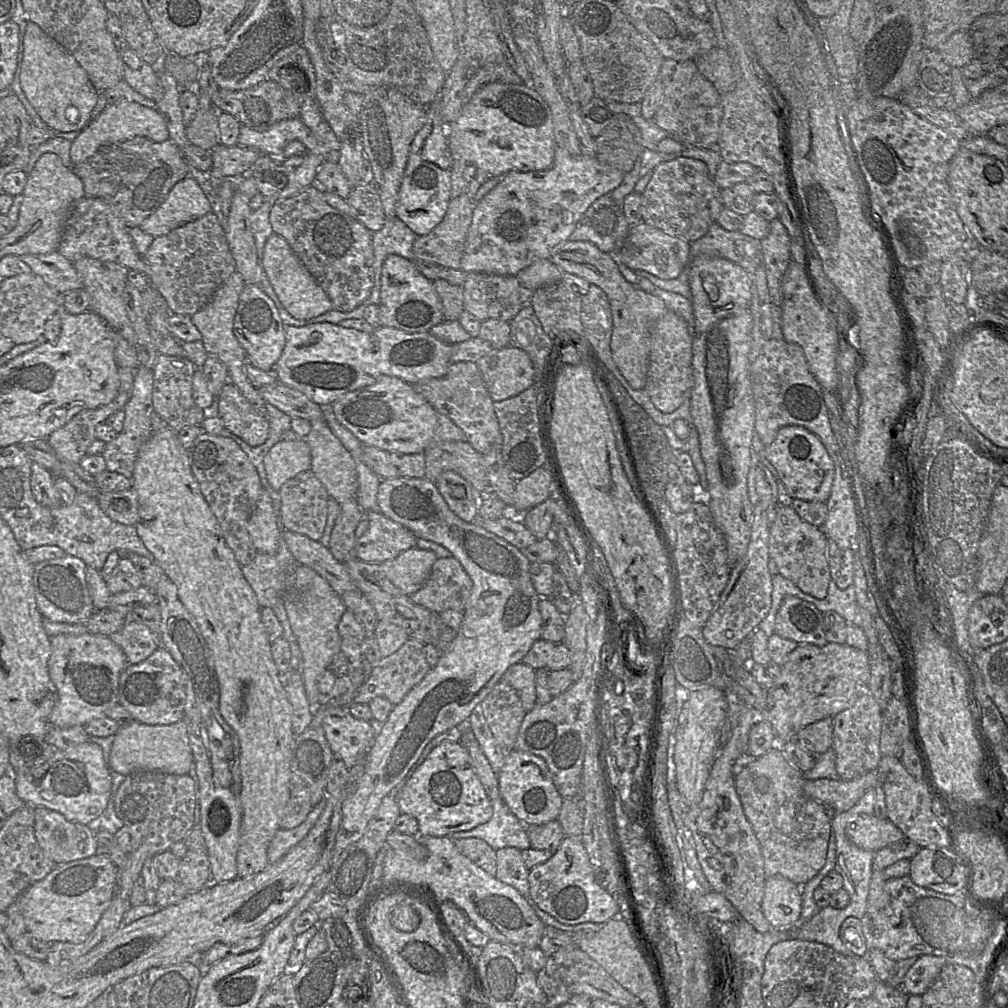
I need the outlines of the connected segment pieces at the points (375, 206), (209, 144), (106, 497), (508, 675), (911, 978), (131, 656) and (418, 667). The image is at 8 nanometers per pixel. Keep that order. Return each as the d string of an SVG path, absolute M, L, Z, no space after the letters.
M374 183L354 187L346 199L356 210L357 219L371 232L382 228L386 217L378 188Z
M214 103L212 109L198 109L193 119L186 125L187 140L205 150L212 150L220 145L218 119L221 113Z
M131 488L117 492L99 492L101 510L112 520L123 525L135 525L139 519L137 494Z
M520 661L508 667L499 680L516 690L526 712L536 705L535 671Z
M920 956L905 974L901 989L906 995L922 996L935 982L945 964L947 958L943 956Z
M131 620L109 637L123 650L128 665L144 661L158 648L150 629Z
M409 638L395 653L383 657L377 667L372 669L369 678L358 688L352 704L369 704L375 697L381 696L394 706L398 705L431 670L423 652L424 645L417 639Z

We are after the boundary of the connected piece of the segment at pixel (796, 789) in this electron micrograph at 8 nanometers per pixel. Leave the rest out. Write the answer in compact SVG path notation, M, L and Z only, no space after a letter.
M777 744L757 758L740 756L734 776L735 787L744 814L760 843L766 878L780 875L803 886L826 862L831 820L836 812L806 796L803 773L787 761L781 746Z

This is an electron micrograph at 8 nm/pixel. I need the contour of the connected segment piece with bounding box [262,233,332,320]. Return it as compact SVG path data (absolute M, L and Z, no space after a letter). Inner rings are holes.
M272 233L266 240L262 266L281 304L293 318L309 320L332 309L332 303L327 294L293 252L288 242L280 235Z

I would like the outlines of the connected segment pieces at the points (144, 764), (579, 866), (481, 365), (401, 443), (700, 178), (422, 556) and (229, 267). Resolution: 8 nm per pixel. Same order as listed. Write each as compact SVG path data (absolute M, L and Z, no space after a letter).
M132 720L119 727L114 736L108 767L124 776L138 771L185 775L194 763L187 728L183 720L170 725L148 725Z
M565 836L557 851L529 873L528 898L543 912L564 925L605 923L620 911L618 900L600 884L591 858L580 837Z
M520 348L492 349L476 364L493 402L515 397L535 384L533 363Z
M382 375L374 384L340 396L329 408L362 444L391 453L424 453L435 440L466 441L464 432L455 423L437 412L413 385L397 377Z
M679 157L660 163L652 171L652 177L641 195L644 223L690 243L706 235L722 209L721 189L715 184L707 165L694 158Z
M415 547L383 562L382 569L397 588L411 596L424 586L437 559L433 551Z
M213 212L154 238L142 258L150 269L151 285L165 298L172 314L193 316L236 271L225 231Z

